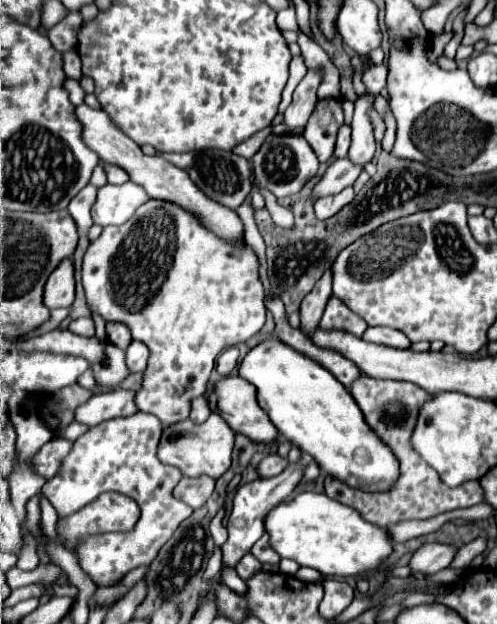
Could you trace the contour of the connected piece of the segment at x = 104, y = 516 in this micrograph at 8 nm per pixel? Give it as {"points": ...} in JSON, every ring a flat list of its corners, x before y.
{"points":[[105,492,91,504,83,506,73,516,59,522,59,534,69,542,77,544,77,538,99,532,127,532,139,520,139,506,133,498,117,492]]}

